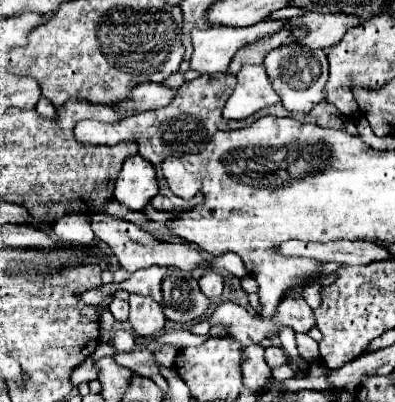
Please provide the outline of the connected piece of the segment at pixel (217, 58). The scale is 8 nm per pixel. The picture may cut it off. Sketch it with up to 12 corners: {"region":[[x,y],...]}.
{"region":[[285,21],[253,27],[195,29],[191,69],[225,73],[233,55],[283,29]]}

